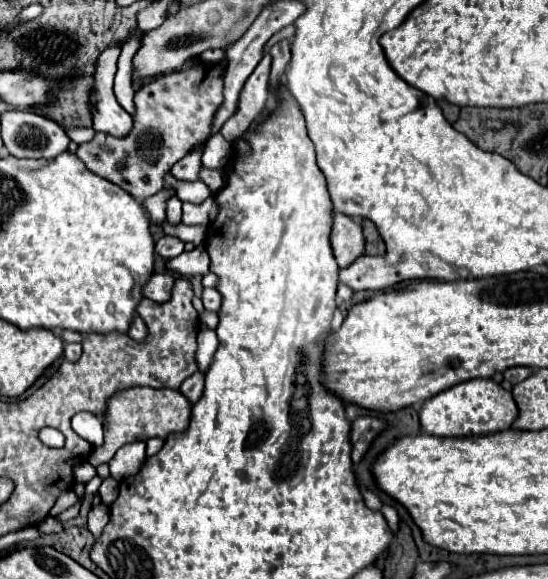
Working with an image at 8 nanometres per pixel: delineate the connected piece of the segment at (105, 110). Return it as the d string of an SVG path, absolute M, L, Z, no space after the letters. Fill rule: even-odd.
M121 45L107 47L95 63L95 83L91 85L91 115L93 129L115 137L123 137L131 131L131 115L117 103L113 95L113 77L117 71L117 57Z

